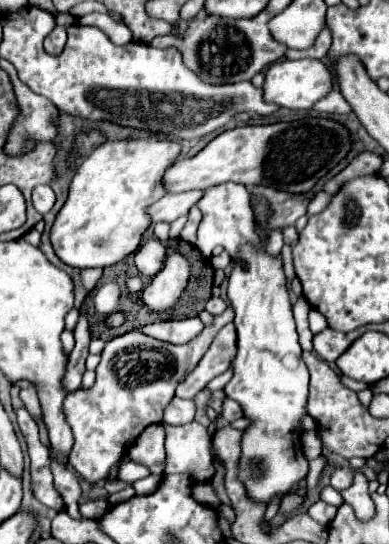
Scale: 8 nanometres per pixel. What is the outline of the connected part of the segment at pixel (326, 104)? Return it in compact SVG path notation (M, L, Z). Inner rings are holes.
M336 86L326 98L318 100L318 102L314 104L314 110L316 110L316 112L322 112L322 114L350 114L350 112L352 112L352 108L348 106L348 102L346 102L344 96L340 94L338 86Z

